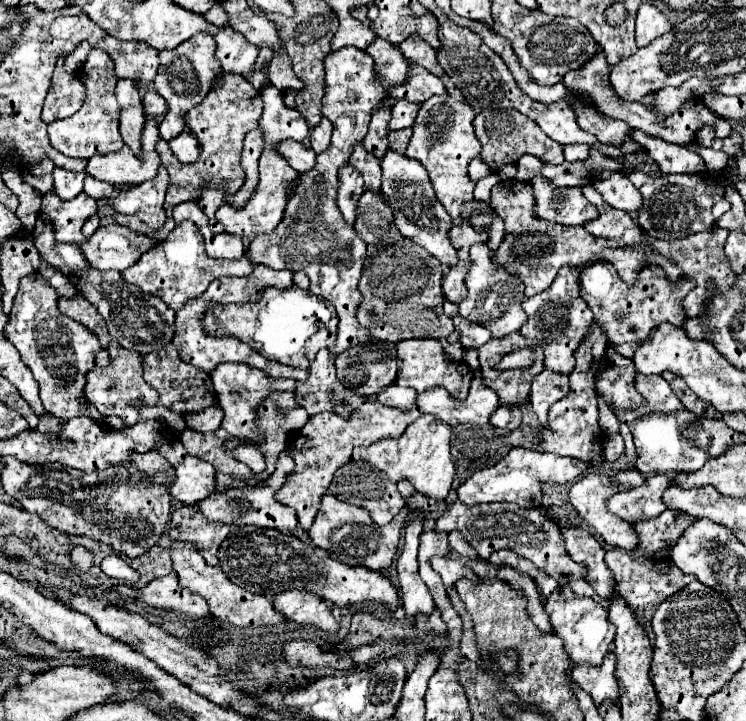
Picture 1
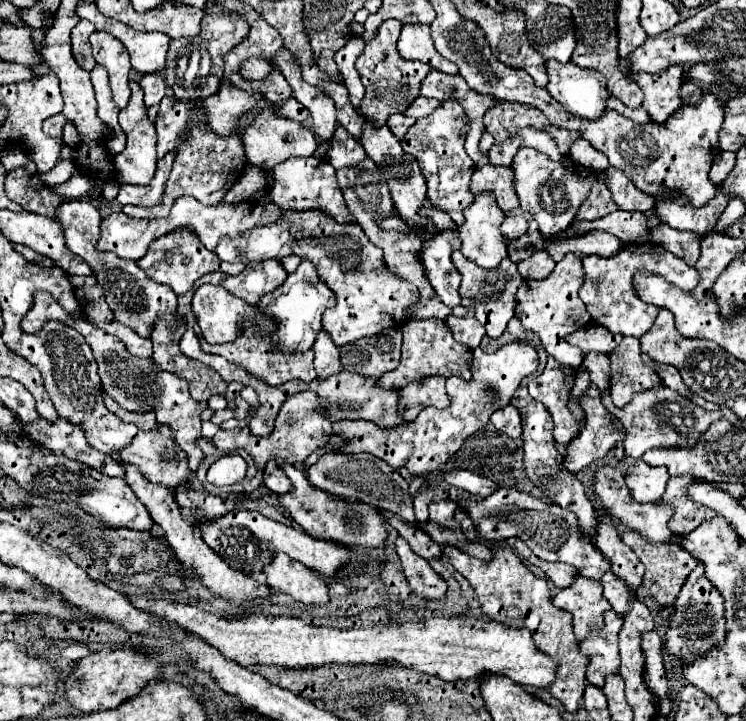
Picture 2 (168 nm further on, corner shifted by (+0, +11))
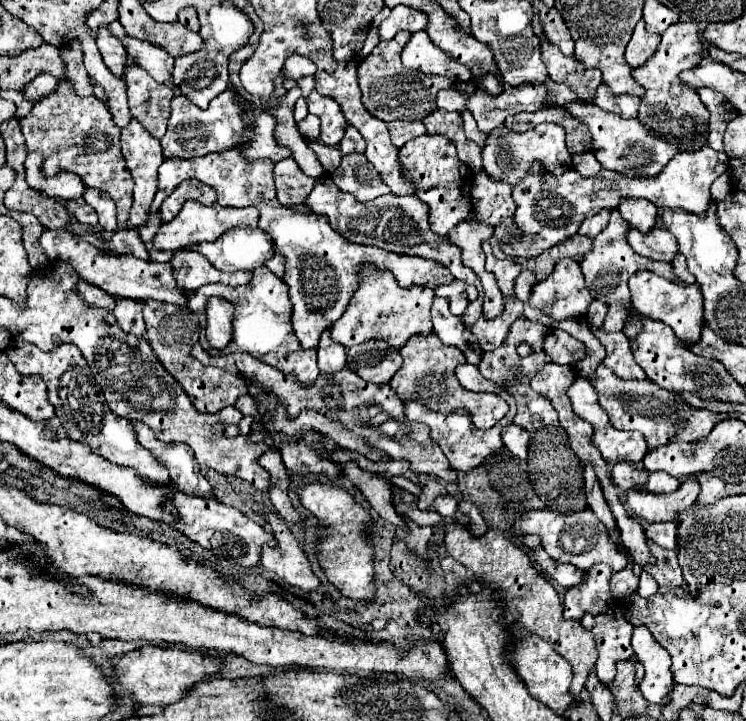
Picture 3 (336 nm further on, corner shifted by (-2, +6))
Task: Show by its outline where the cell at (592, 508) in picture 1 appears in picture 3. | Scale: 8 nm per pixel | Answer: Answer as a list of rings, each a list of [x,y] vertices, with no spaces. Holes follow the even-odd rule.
[[[694,476],[684,480],[674,494],[668,496],[654,496],[640,490],[628,490],[626,506],[630,512],[640,518],[642,522],[676,522],[678,514],[688,510],[698,496],[698,482]]]

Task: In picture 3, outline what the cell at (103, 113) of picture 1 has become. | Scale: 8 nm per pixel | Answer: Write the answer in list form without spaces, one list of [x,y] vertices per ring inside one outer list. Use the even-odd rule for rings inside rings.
[[[100,28],[98,38],[96,38],[98,50],[104,58],[104,64],[110,68],[112,74],[116,74],[118,78],[124,78],[124,70],[126,70],[126,50],[122,46],[122,42],[118,38],[114,38],[108,28]]]

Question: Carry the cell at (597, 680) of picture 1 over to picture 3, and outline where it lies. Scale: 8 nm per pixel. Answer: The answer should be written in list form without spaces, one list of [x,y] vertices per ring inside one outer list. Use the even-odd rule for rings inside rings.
[[[608,608],[604,614],[592,616],[584,614],[582,626],[594,634],[598,660],[596,660],[596,676],[602,684],[610,684],[616,674],[616,662],[630,660],[634,650],[630,646],[632,624],[624,618],[622,608]]]

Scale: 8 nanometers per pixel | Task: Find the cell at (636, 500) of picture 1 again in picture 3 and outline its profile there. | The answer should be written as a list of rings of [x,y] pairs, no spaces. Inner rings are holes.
[[[652,472],[648,474],[648,480],[646,480],[646,492],[650,494],[672,494],[678,490],[678,486],[680,482],[666,472]]]

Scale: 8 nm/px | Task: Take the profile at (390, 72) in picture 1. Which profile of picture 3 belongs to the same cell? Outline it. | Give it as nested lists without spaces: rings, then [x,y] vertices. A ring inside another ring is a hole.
[[[400,30],[392,40],[382,40],[370,52],[370,56],[360,60],[360,64],[358,64],[358,82],[360,82],[360,90],[362,90],[362,104],[366,106],[366,110],[372,116],[376,116],[384,122],[422,120],[426,114],[436,110],[436,92],[446,86],[452,86],[452,82],[442,76],[424,74],[424,72],[402,66],[400,52],[402,52],[402,46],[408,42],[408,38],[410,38],[410,34]]]

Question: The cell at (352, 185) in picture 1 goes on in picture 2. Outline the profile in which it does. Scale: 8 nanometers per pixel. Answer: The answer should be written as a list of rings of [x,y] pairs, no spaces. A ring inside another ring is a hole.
[[[340,125],[330,141],[328,163],[334,169],[340,169],[346,165],[358,165],[360,161],[364,161],[364,157],[366,157],[364,147]]]

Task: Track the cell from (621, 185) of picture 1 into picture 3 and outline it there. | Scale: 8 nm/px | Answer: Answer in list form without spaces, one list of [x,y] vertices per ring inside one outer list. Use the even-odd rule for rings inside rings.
[[[622,198],[618,212],[630,226],[638,226],[638,230],[650,230],[658,216],[658,208],[642,198]]]

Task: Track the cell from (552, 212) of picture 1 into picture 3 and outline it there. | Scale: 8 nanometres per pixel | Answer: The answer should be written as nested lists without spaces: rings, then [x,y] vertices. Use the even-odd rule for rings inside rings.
[[[708,144],[694,152],[678,152],[666,164],[660,178],[630,178],[612,170],[602,170],[592,178],[584,178],[576,170],[556,176],[546,172],[540,162],[534,162],[526,178],[514,186],[514,202],[518,206],[514,218],[522,230],[522,238],[510,244],[502,242],[500,246],[508,256],[534,258],[554,244],[574,236],[584,218],[598,214],[602,208],[618,208],[622,198],[646,198],[658,208],[682,208],[686,212],[704,214],[710,200],[710,184],[728,168],[728,156],[712,150]]]

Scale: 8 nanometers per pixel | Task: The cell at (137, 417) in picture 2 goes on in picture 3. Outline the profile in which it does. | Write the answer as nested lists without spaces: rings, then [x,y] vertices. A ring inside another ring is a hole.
[[[130,422],[138,434],[138,442],[150,450],[150,454],[168,468],[172,486],[188,496],[214,496],[212,486],[200,474],[200,466],[194,462],[194,452],[186,444],[160,442],[154,432],[142,422]]]

